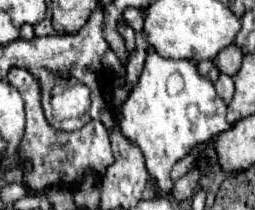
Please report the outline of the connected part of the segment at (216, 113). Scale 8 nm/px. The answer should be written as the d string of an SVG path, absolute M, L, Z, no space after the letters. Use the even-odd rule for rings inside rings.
M149 48L145 64L143 64L143 72L141 72L137 84L131 88L127 100L121 104L121 108L117 112L117 120L119 120L121 132L143 150L147 170L159 182L161 192L171 194L174 187L174 182L170 177L173 164L183 160L195 146L205 144L211 138L215 138L217 134L229 130L231 124L227 122L225 112L227 112L227 104L217 96L213 82L209 82L207 78L203 78L197 72L195 62L191 62L191 60L167 60L167 58L159 56L153 48Z

